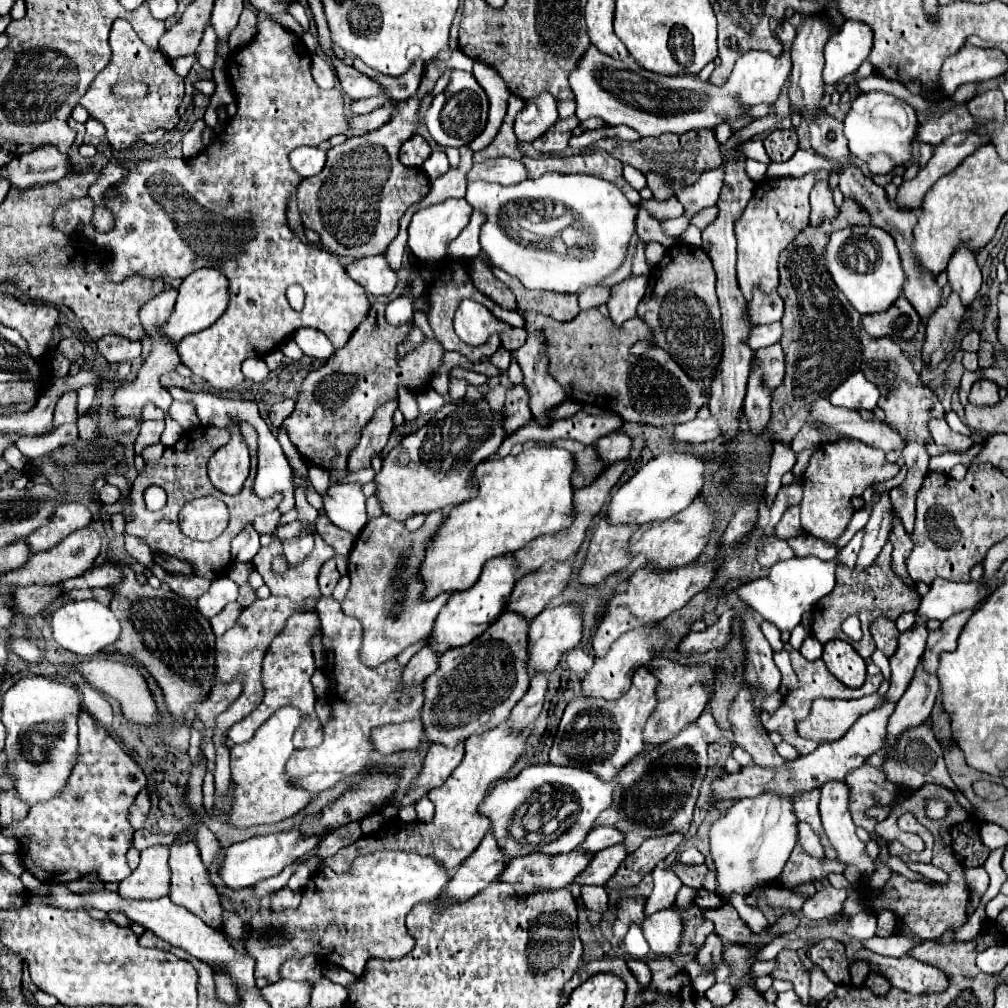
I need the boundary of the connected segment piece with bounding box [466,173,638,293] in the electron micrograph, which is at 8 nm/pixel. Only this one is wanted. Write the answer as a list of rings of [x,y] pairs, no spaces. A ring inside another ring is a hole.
[[[548,173],[540,179],[528,179],[512,187],[488,183],[488,181],[468,181],[466,201],[474,207],[474,211],[486,215],[486,223],[480,229],[480,247],[482,253],[488,257],[488,263],[516,277],[528,289],[546,289],[556,293],[576,293],[582,287],[592,287],[606,275],[614,273],[622,265],[630,235],[634,233],[634,219],[638,213],[638,205],[628,203],[628,199],[624,199],[624,193],[616,185],[604,179],[598,177],[590,179],[586,175],[580,177],[582,177],[580,185],[582,187],[588,185],[588,187],[584,191],[580,189],[580,195],[576,195],[576,199],[564,199],[566,195],[562,195],[562,201],[566,201],[564,203],[566,209],[580,215],[580,225],[586,225],[586,235],[592,235],[592,241],[580,247],[568,247],[568,253],[548,251],[538,241],[526,241],[526,237],[520,237],[520,227],[518,227],[518,221],[524,217],[524,213],[534,211],[536,201],[552,199],[554,203],[558,203],[560,175]]]

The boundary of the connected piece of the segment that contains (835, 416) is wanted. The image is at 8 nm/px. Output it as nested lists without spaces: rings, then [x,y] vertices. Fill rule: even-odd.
[[[818,399],[816,403],[812,403],[810,419],[824,425],[824,433],[820,431],[822,443],[830,443],[838,437],[848,435],[856,441],[862,441],[870,447],[878,447],[882,451],[900,451],[904,447],[902,437],[884,421],[864,421],[860,413],[842,407],[832,407],[828,399]]]

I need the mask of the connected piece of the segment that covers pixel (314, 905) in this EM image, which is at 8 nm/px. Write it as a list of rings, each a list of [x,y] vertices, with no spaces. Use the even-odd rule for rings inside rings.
[[[400,851],[358,857],[346,875],[338,875],[332,869],[312,873],[300,907],[282,913],[262,909],[248,923],[246,949],[256,961],[256,977],[266,977],[274,983],[278,967],[286,959],[306,953],[314,953],[318,959],[324,957],[354,975],[364,973],[370,957],[402,959],[416,943],[408,937],[404,917],[416,903],[434,901],[448,881],[446,867],[436,863],[436,859]]]

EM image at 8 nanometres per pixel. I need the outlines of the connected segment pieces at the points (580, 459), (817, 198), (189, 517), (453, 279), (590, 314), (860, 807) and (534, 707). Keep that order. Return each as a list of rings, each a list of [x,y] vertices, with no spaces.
[[[554,441],[552,445],[564,447],[574,453],[576,457],[576,475],[572,477],[574,489],[588,487],[606,469],[606,463],[600,459],[596,451],[596,445],[582,445],[578,441]]]
[[[816,183],[810,193],[810,225],[820,225],[826,217],[836,217],[838,207],[832,203],[832,191],[828,189],[828,183]]]
[[[216,497],[192,499],[180,511],[180,525],[190,539],[212,541],[226,529],[228,509]]]
[[[454,261],[452,267],[450,267],[450,271],[442,273],[442,275],[432,283],[432,287],[430,287],[430,311],[428,311],[427,319],[432,331],[434,331],[434,337],[442,343],[442,347],[444,347],[446,351],[456,351],[456,353],[468,357],[470,363],[478,363],[482,357],[490,357],[490,355],[500,347],[500,339],[498,339],[496,335],[492,335],[492,337],[490,337],[484,345],[480,345],[480,347],[466,345],[462,339],[458,339],[458,335],[454,333],[454,327],[452,327],[452,317],[454,317],[454,311],[456,311],[456,307],[458,307],[458,303],[460,303],[462,299],[468,297],[468,299],[474,299],[474,301],[484,303],[498,319],[502,319],[502,321],[506,321],[506,323],[510,323],[510,325],[520,325],[520,323],[514,323],[514,317],[516,317],[518,313],[510,313],[510,311],[502,309],[500,305],[496,305],[492,299],[488,299],[486,295],[482,295],[482,293],[472,285],[466,267],[468,267],[468,263]]]
[[[586,309],[580,311],[580,315],[568,323],[554,321],[552,317],[546,317],[542,313],[526,313],[526,331],[546,331],[546,345],[548,345],[548,359],[550,359],[550,375],[564,387],[566,397],[590,403],[600,407],[602,411],[612,411],[620,415],[624,421],[638,421],[648,425],[678,425],[686,423],[696,417],[698,409],[702,405],[708,405],[708,391],[710,387],[702,381],[692,381],[678,363],[670,359],[670,355],[652,345],[644,355],[632,355],[630,345],[636,341],[652,341],[652,333],[648,331],[648,325],[640,317],[632,317],[624,327],[616,327],[610,317],[604,317],[598,309]]]
[[[858,767],[846,775],[850,789],[850,813],[858,825],[858,811],[866,811],[872,805],[888,805],[896,799],[896,787],[886,781],[886,775],[874,767]]]
[[[542,671],[534,673],[528,693],[526,693],[524,699],[520,699],[520,703],[512,709],[512,715],[510,715],[510,719],[508,719],[514,729],[524,729],[524,727],[528,727],[530,723],[536,721],[538,713],[542,711],[546,691],[548,691],[546,673],[542,673]]]

